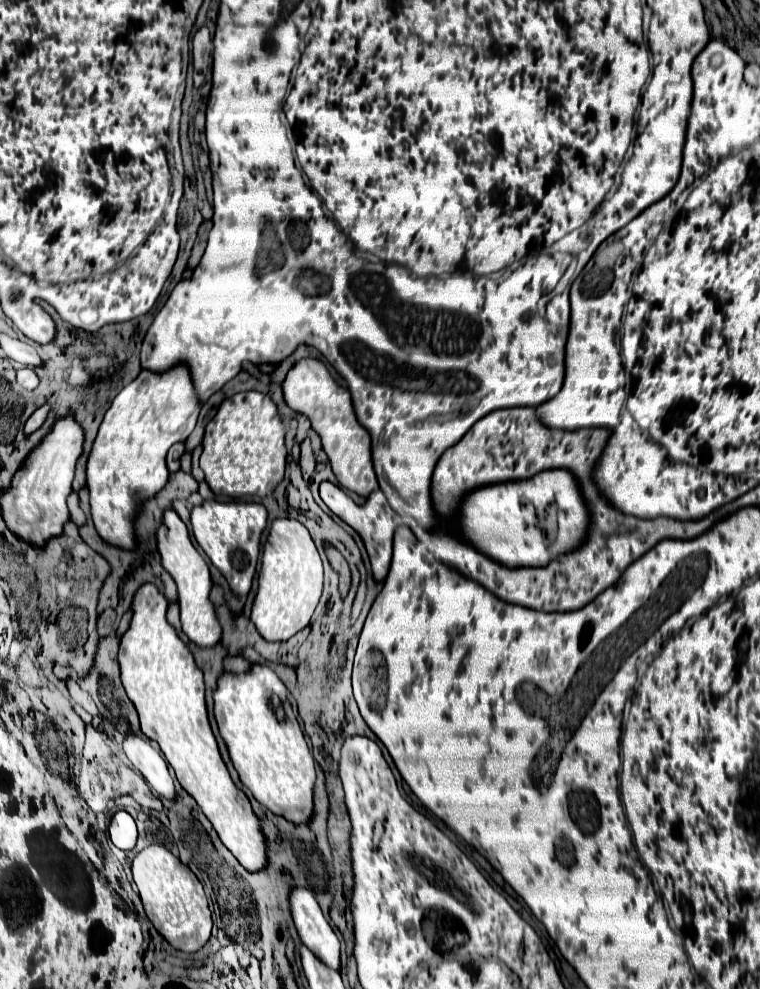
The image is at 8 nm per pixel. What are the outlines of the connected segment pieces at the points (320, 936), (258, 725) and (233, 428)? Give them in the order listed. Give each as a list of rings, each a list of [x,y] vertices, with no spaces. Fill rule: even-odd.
[[[292,889],[290,913],[302,943],[328,967],[340,969],[340,941],[308,889]]]
[[[252,665],[246,673],[222,673],[214,693],[214,717],[232,765],[254,799],[292,823],[304,823],[312,815],[316,771],[304,733],[286,697],[286,687],[268,665]],[[272,689],[276,689],[276,705]]]
[[[246,391],[224,399],[214,419],[206,425],[202,447],[200,469],[216,495],[266,497],[284,479],[284,425],[274,401],[264,393]]]

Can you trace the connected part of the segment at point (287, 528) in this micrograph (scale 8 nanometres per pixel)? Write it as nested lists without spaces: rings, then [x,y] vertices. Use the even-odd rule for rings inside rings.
[[[274,519],[264,543],[258,593],[250,613],[250,621],[266,641],[286,641],[310,623],[322,595],[322,575],[322,559],[308,529],[296,519]]]

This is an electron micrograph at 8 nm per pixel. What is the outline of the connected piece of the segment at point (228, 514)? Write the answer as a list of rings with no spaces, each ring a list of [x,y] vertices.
[[[204,501],[192,509],[192,533],[212,565],[226,577],[234,595],[248,595],[250,591],[260,553],[260,535],[266,527],[266,519],[268,513],[264,505],[258,503]]]

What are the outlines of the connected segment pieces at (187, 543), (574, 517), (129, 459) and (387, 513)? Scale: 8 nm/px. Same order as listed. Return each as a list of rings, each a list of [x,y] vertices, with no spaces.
[[[166,509],[164,521],[160,529],[156,531],[156,541],[158,541],[158,553],[162,559],[162,567],[172,575],[178,587],[178,605],[180,605],[180,619],[182,619],[182,631],[188,635],[190,641],[194,641],[200,647],[212,647],[220,641],[222,629],[214,613],[214,605],[210,603],[208,595],[212,589],[212,579],[208,565],[204,557],[194,549],[188,529],[184,521],[178,517],[174,509]]]
[[[564,469],[544,471],[528,481],[480,487],[472,491],[462,505],[460,535],[502,565],[548,565],[556,555],[576,549],[588,529],[588,513],[578,493],[576,479]]]
[[[174,365],[170,371],[142,371],[130,385],[126,385],[112,401],[106,417],[100,425],[98,437],[94,441],[90,459],[88,459],[88,489],[90,489],[90,505],[92,519],[100,533],[100,537],[112,545],[122,549],[134,549],[134,515],[136,515],[136,497],[142,501],[154,497],[168,481],[166,453],[178,443],[186,441],[186,437],[194,431],[196,419],[200,415],[200,399],[196,397],[196,389],[192,385],[192,373],[188,365]]]
[[[324,481],[320,485],[320,497],[322,501],[328,505],[328,509],[338,515],[344,523],[348,523],[364,541],[366,545],[366,551],[368,551],[368,557],[370,557],[370,563],[372,563],[372,575],[374,575],[374,581],[376,583],[382,583],[388,575],[388,569],[390,569],[390,561],[392,561],[392,537],[394,537],[394,531],[396,527],[402,523],[400,517],[396,515],[396,511],[388,505],[386,497],[382,491],[374,491],[364,505],[356,505],[338,485],[334,483],[328,483]]]

